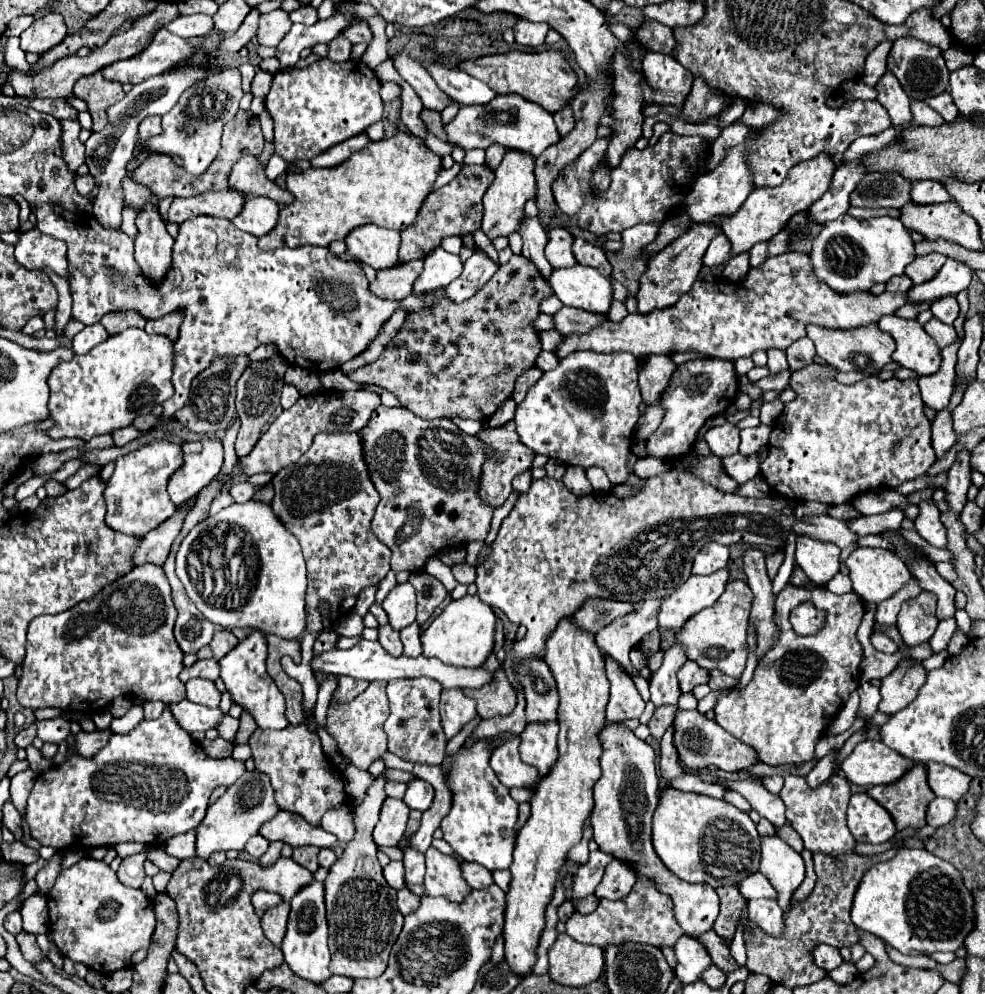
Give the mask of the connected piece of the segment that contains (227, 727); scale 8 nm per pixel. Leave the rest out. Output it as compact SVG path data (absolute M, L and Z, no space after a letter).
M227 714L227 716L219 722L217 730L219 730L219 736L221 736L223 740L235 742L235 736L237 736L237 730L239 730L239 720L235 720L235 718L231 718L231 716Z

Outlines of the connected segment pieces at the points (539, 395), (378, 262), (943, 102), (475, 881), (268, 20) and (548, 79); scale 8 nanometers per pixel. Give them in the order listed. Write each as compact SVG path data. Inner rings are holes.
M579 350L565 356L563 360L559 360L557 368L545 372L541 380L529 388L527 398L517 406L513 420L517 424L521 442L531 450L535 450L537 454L545 454L563 464L567 462L581 468L601 466L607 472L611 484L623 484L629 474L625 462L631 452L633 430L639 420L641 390L637 378L639 378L639 360L629 352L599 354L591 350Z
M363 224L353 228L347 238L347 254L359 258L359 262L369 264L375 270L391 268L399 264L399 232L389 228L379 228L375 224Z
M943 92L943 94L939 94L939 96L933 96L933 98L929 98L929 100L925 100L931 108L935 108L941 116L943 116L943 120L945 122L953 122L955 118L957 118L957 114L959 114L959 110L955 108L955 102L951 100L951 94L949 92Z
M463 862L461 864L461 874L463 878L467 880L467 884L471 888L487 888L489 884L493 884L493 878L491 878L491 872L479 864L467 864Z
M273 10L269 14L261 14L259 18L259 32L257 40L261 46L277 46L279 40L289 32L291 28L289 12L285 10Z
M509 50L507 54L491 54L475 60L463 60L459 62L459 68L477 80L483 80L497 94L519 94L531 102L541 104L549 112L557 112L563 104L567 104L573 96L571 90L577 84L575 72L557 50L541 52Z

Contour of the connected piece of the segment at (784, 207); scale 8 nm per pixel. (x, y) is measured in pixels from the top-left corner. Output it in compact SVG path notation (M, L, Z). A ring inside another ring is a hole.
M819 154L807 162L799 162L793 166L781 186L775 188L755 188L749 198L743 202L743 206L735 212L735 216L729 216L721 222L721 232L731 240L733 244L733 256L751 250L757 242L765 242L771 236L775 236L783 224L795 214L805 208L809 208L815 200L819 200L827 188L831 188L831 176L835 172L835 160L831 154Z

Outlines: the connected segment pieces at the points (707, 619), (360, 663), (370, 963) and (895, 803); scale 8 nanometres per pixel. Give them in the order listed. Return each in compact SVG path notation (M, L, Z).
M733 580L727 582L725 592L719 596L719 600L695 614L681 634L677 636L677 642L685 646L685 652L689 660L697 662L701 668L707 670L721 670L727 676L739 678L745 670L747 656L749 656L749 644L747 644L747 626L749 626L749 615L753 594L749 584L745 580Z
M359 640L353 648L349 650L331 650L331 652L325 652L323 656L319 658L313 658L311 662L311 668L313 670L323 670L327 674L341 674L341 676L351 676L351 678L357 678L357 680L367 680L367 682L373 682L373 680L403 680L403 678L419 678L419 676L429 676L437 682L441 682L441 686L447 690L447 688L481 688L485 686L487 682L493 680L493 674L491 672L485 672L481 668L455 668L455 666L447 666L443 664L441 660L435 660L435 658L425 658L425 656L419 656L419 658L407 658L407 656L389 656L383 646L379 642L369 642L369 640Z
M377 778L371 788L367 790L367 796L363 800L363 804L357 806L357 818L355 818L355 828L357 834L355 838L345 846L343 856L337 858L337 862L329 868L329 876L325 880L325 906L327 906L327 922L329 922L329 950L331 950L331 972L333 974L341 974L347 978L377 978L383 974L383 970L387 968L387 958L391 952L391 946L395 944L401 928L403 928L403 916L397 910L395 904L395 896L397 890L393 890L385 880L375 880L379 876L383 876L381 864L377 860L377 846L371 838L371 832L379 820L379 810L383 800L387 798L385 790L385 780Z
M915 764L899 780L891 784L871 786L867 794L875 798L893 816L899 830L907 826L911 828L925 826L925 808L929 800L935 798L927 782L925 764Z

